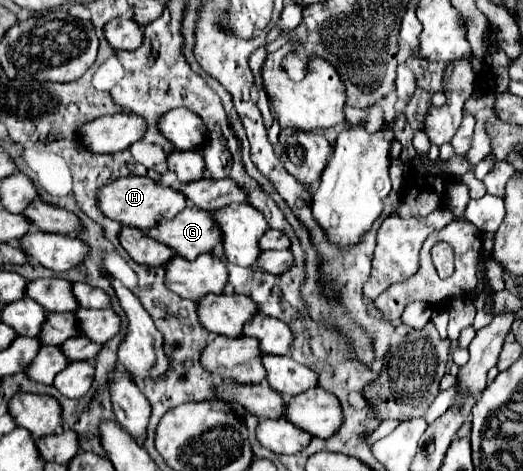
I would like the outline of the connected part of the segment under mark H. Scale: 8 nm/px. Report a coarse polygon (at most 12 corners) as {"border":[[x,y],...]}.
{"border":[[149,177],[99,187],[109,219],[145,231],[187,207]]}

